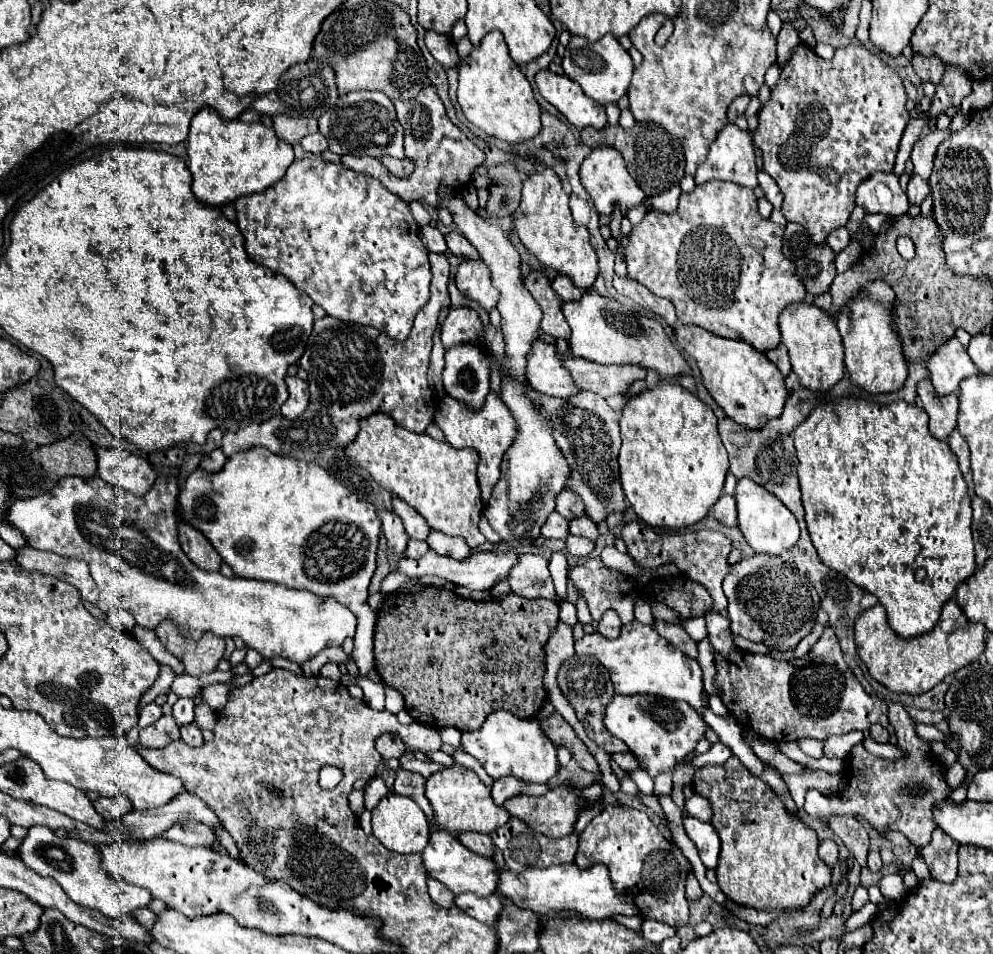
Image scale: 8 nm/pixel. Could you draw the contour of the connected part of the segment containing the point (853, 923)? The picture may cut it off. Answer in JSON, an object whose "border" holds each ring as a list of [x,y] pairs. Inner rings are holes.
{"border":[[[867,903],[861,911],[855,911],[855,913],[849,917],[849,923],[845,925],[845,933],[851,933],[851,931],[863,927],[865,923],[869,923],[869,919],[873,919],[875,913],[877,913],[877,905]]]}

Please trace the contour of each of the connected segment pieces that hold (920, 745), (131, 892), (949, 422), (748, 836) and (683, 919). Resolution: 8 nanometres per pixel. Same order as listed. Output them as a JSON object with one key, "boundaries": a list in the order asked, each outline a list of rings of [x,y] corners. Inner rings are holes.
{"boundaries":[[[[889,705],[889,723],[895,727],[897,745],[907,751],[907,759],[887,761],[867,753],[861,743],[851,749],[851,767],[845,771],[847,787],[841,795],[821,795],[817,789],[809,789],[805,797],[805,811],[819,819],[825,827],[837,815],[853,815],[865,819],[873,829],[893,829],[903,833],[911,845],[923,847],[931,841],[935,823],[931,821],[931,809],[947,799],[947,783],[943,781],[943,765],[931,755],[929,741],[915,735],[915,723],[903,709],[903,705]],[[935,771],[935,773],[933,773]]],[[[35,825],[29,829],[17,855],[35,873],[39,873],[43,877],[57,879],[57,883],[63,887],[63,891],[73,901],[77,901],[77,905],[95,909],[107,917],[119,919],[123,915],[131,915],[135,909],[147,907],[149,901],[153,899],[147,889],[129,885],[121,879],[117,881],[111,875],[107,875],[101,869],[99,851],[91,843],[85,843],[81,839],[75,839],[75,837],[57,837],[49,827],[43,827],[43,825]]],[[[923,379],[917,385],[917,395],[919,401],[923,403],[925,413],[929,415],[929,431],[933,437],[947,441],[951,431],[957,427],[957,409],[959,409],[959,399],[955,393],[951,395],[937,395],[931,381]]],[[[737,757],[727,759],[721,767],[709,765],[695,771],[693,789],[713,805],[711,825],[721,837],[721,857],[715,871],[727,899],[761,911],[789,913],[805,909],[817,891],[829,887],[831,869],[817,855],[815,831],[789,815],[781,799],[741,767]]],[[[613,805],[603,807],[579,835],[575,863],[581,869],[591,867],[593,863],[605,863],[609,877],[613,879],[613,887],[617,887],[617,891],[633,891],[633,895],[637,895],[637,903],[649,911],[645,919],[669,923],[673,929],[689,923],[685,881],[691,873],[691,863],[673,841],[663,837],[643,811]]]]}

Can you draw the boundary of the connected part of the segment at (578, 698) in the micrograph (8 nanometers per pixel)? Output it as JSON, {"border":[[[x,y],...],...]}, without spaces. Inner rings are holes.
{"border":[[[575,655],[573,659],[565,661],[559,669],[559,687],[565,693],[565,697],[569,699],[569,703],[573,705],[579,721],[585,725],[589,737],[607,753],[619,753],[619,751],[629,751],[625,747],[625,743],[621,743],[621,739],[609,735],[605,731],[605,707],[611,703],[613,699],[613,683],[611,683],[611,675],[605,667],[601,667],[601,663],[597,663],[593,657],[579,657]]]}

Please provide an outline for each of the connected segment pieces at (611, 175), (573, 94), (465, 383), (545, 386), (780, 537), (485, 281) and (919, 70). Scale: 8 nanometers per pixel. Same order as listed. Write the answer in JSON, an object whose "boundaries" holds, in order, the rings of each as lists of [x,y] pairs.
{"boundaries":[[[[597,147],[591,151],[591,155],[581,165],[581,183],[583,183],[585,191],[591,195],[599,215],[613,215],[615,207],[619,205],[621,215],[627,217],[627,213],[633,207],[637,207],[645,201],[645,193],[639,189],[635,179],[627,173],[627,167],[623,163],[621,153],[613,147]]],[[[549,69],[539,71],[535,75],[537,89],[543,99],[547,99],[553,107],[557,107],[565,119],[577,129],[595,127],[603,129],[607,125],[605,107],[597,101],[589,99],[581,87],[565,75],[555,75]]],[[[475,345],[451,347],[445,351],[443,387],[449,397],[479,411],[489,395],[489,361]]],[[[541,339],[531,343],[525,377],[533,389],[545,395],[567,399],[579,393],[579,389],[573,385],[569,371],[565,371],[565,367],[561,365],[557,349]]],[[[739,479],[733,497],[737,501],[739,529],[755,553],[781,555],[783,551],[793,549],[793,545],[799,539],[799,525],[797,525],[793,513],[773,493],[765,491],[751,479]]],[[[471,259],[463,261],[457,267],[455,285],[463,297],[477,301],[487,313],[497,305],[499,293],[491,285],[491,275],[483,261],[471,261]]],[[[915,55],[911,61],[915,73],[921,77],[921,81],[931,81],[941,83],[943,73],[945,73],[945,65],[937,59],[937,57],[923,57],[923,55]]]]}

